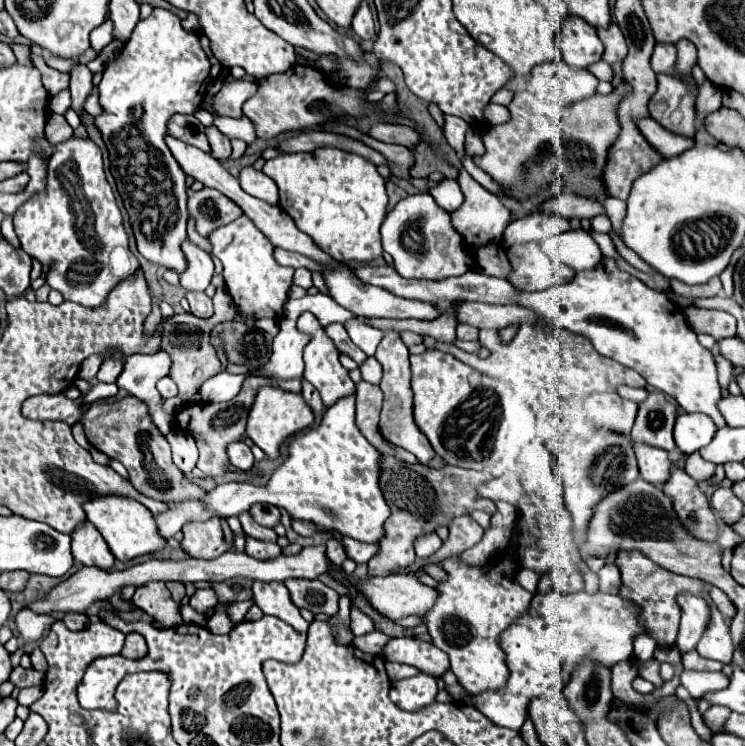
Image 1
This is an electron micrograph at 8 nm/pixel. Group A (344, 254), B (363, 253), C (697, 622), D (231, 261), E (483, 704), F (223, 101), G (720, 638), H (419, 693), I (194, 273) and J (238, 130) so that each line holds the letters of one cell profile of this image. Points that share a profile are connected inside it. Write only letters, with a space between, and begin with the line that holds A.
A B
C
D
E
F
G
H
I
J

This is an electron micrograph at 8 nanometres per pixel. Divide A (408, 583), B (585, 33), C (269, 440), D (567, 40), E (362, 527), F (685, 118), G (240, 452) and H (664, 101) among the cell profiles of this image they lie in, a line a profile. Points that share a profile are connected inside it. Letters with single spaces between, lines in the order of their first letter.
A
B D
C
E
F H
G

